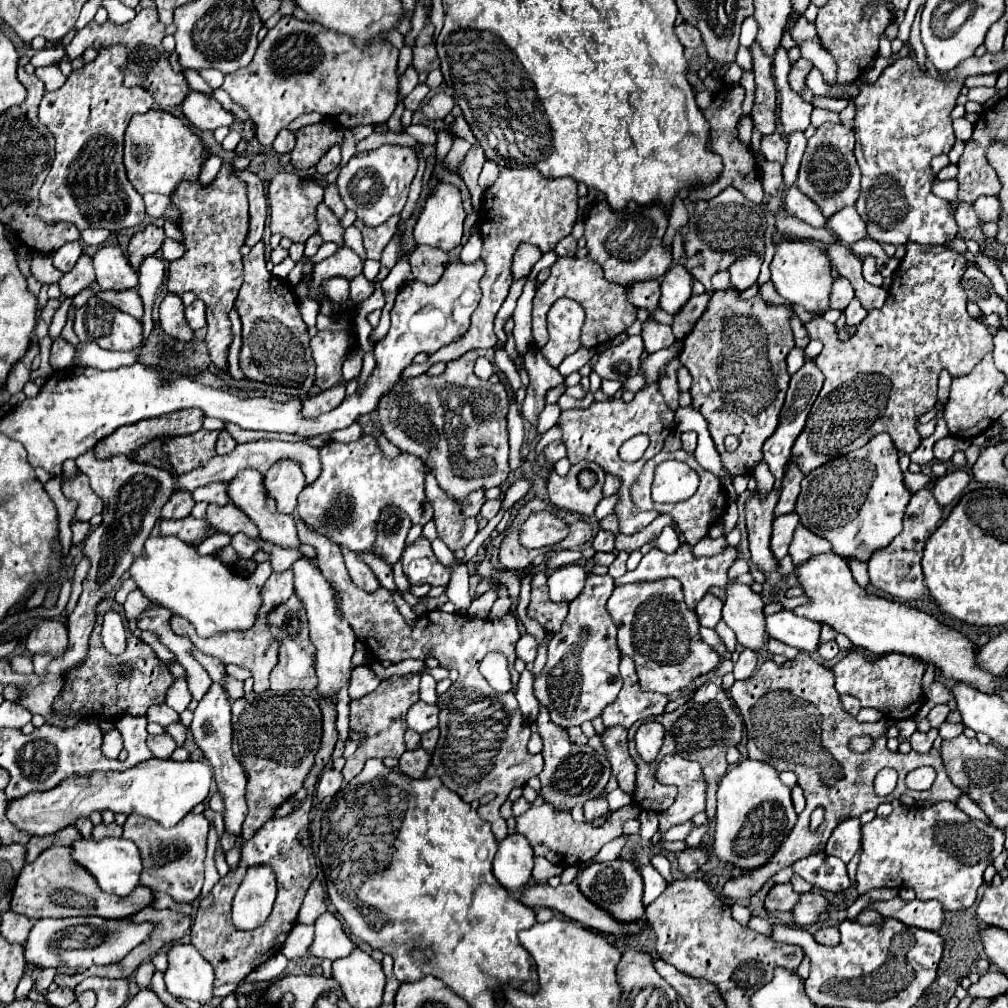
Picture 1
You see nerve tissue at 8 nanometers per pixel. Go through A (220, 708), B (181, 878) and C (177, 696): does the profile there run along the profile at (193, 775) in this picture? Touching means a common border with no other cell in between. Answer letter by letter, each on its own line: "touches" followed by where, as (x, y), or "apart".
A: touches (211, 766)
B: touches (157, 821)
C: apart

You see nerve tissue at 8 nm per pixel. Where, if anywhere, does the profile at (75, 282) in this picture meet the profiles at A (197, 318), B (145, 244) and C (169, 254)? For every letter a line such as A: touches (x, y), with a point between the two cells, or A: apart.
A: apart
B: apart
C: apart

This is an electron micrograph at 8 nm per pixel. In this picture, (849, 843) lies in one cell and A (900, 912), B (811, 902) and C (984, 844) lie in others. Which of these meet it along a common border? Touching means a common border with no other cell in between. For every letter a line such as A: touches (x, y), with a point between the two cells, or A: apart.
A: apart
B: apart
C: touches (861, 835)

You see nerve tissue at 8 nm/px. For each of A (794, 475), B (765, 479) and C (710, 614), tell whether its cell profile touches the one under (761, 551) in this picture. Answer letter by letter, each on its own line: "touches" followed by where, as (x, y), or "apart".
A: touches (775, 505)
B: touches (766, 494)
C: apart

